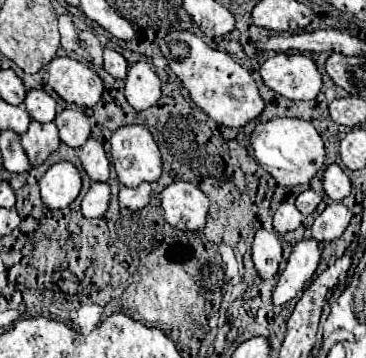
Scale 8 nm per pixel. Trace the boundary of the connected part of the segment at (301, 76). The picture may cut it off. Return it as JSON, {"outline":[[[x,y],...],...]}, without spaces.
{"outline":[[[278,52],[262,64],[260,76],[270,90],[290,100],[314,100],[322,88],[316,62],[304,54]]]}

